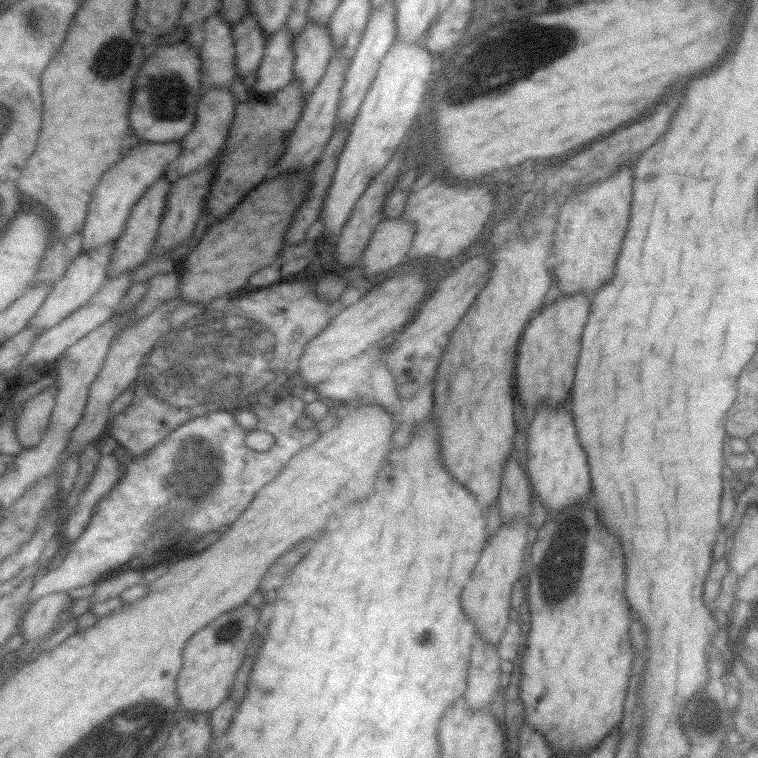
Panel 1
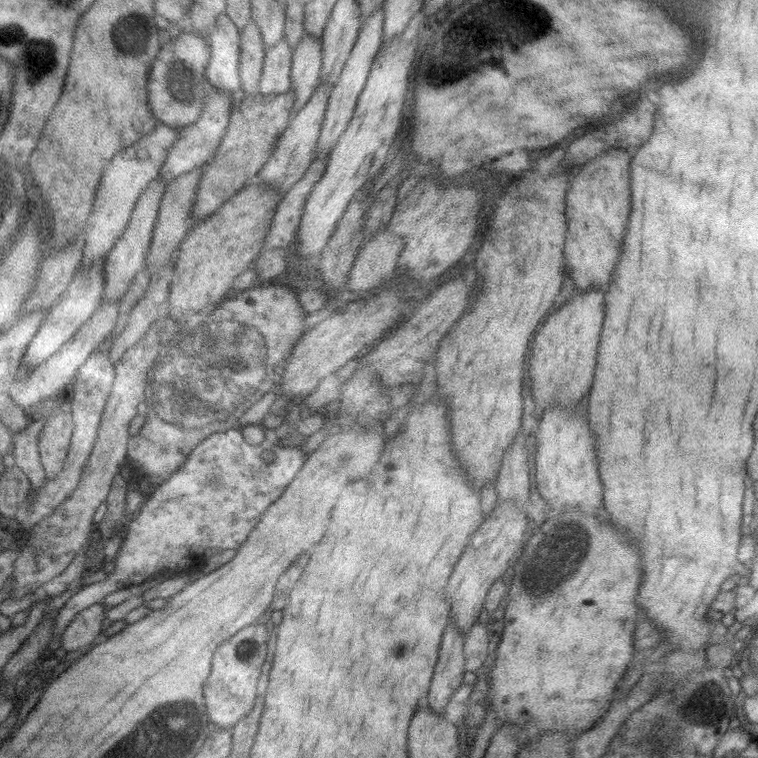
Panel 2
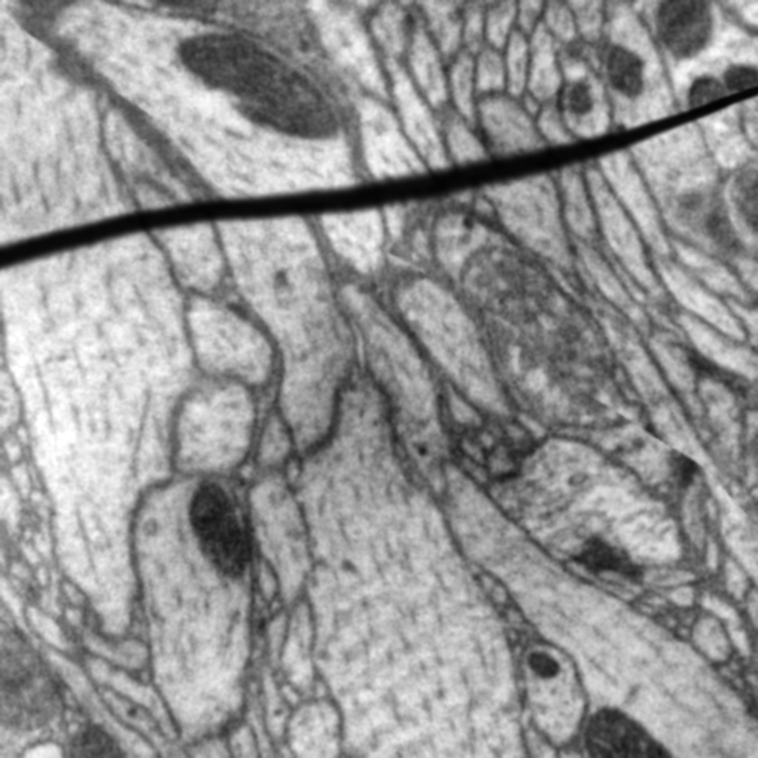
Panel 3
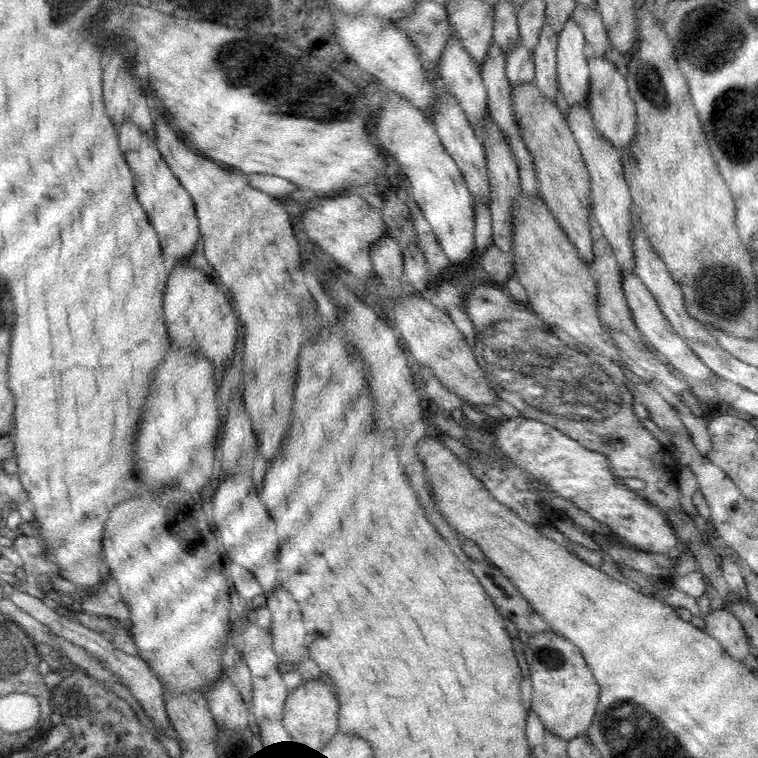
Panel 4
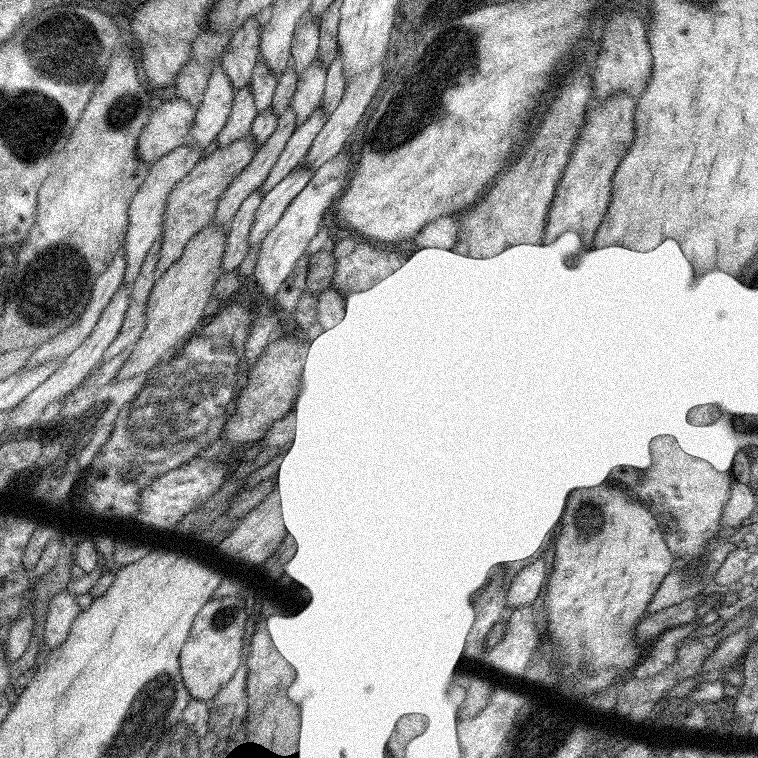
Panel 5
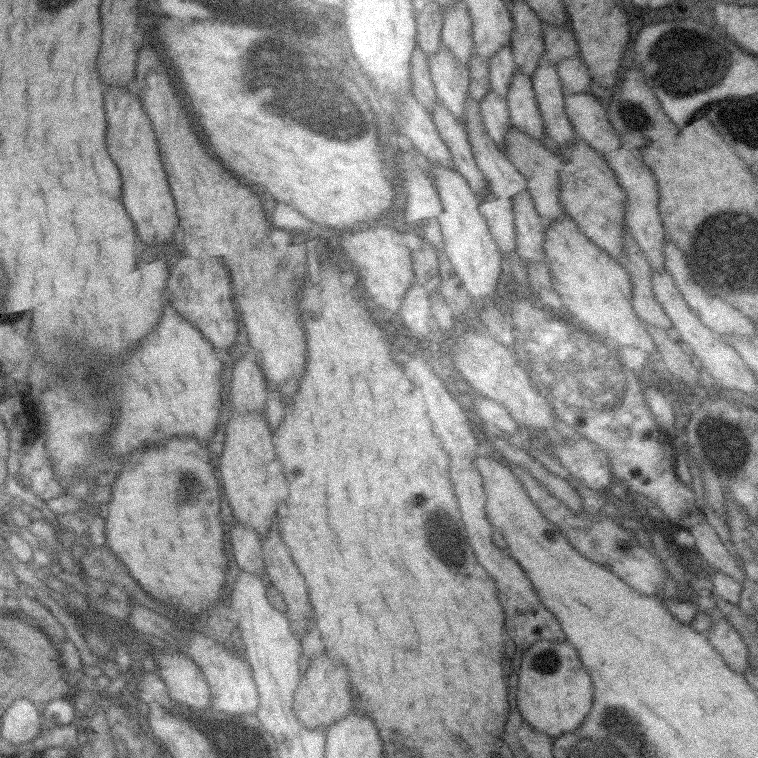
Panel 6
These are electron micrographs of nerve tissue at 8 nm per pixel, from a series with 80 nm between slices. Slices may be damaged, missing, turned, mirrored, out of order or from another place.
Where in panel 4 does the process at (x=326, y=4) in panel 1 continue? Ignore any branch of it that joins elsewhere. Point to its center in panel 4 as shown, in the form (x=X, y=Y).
(x=473, y=18)

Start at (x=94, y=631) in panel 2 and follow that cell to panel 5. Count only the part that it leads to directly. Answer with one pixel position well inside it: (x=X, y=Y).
(x=63, y=611)

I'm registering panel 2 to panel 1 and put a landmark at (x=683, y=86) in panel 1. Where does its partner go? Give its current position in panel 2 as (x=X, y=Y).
(x=666, y=93)

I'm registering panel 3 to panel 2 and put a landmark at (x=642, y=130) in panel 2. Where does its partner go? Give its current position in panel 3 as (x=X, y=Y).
(x=116, y=165)

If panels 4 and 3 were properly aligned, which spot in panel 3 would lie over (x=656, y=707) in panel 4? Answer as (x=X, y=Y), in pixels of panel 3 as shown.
(x=640, y=718)

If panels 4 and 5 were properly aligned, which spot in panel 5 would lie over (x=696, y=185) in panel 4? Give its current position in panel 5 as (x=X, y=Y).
(x=79, y=177)

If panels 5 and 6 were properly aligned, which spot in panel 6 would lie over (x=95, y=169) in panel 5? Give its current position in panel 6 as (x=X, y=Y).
(x=689, y=153)

